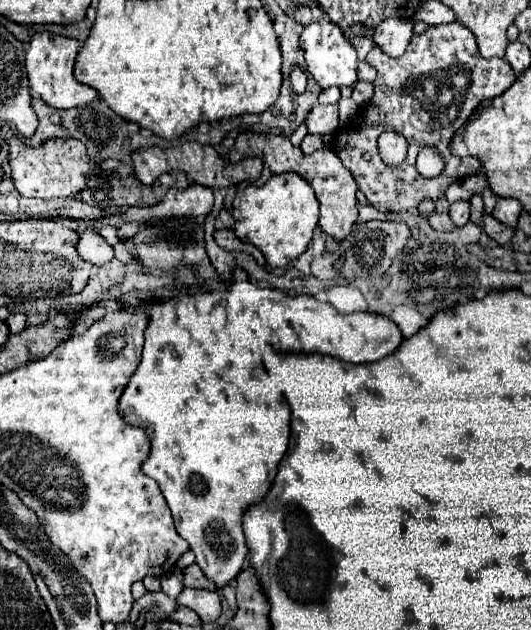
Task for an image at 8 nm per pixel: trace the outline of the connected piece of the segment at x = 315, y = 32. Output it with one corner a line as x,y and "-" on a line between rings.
321,19
321,21
309,23
301,33
301,45
305,49
307,69
313,75
313,79
321,85
321,89
327,89
333,85
351,87
359,79
357,49
349,43
349,39
343,35
343,31
337,25
333,25
331,21

